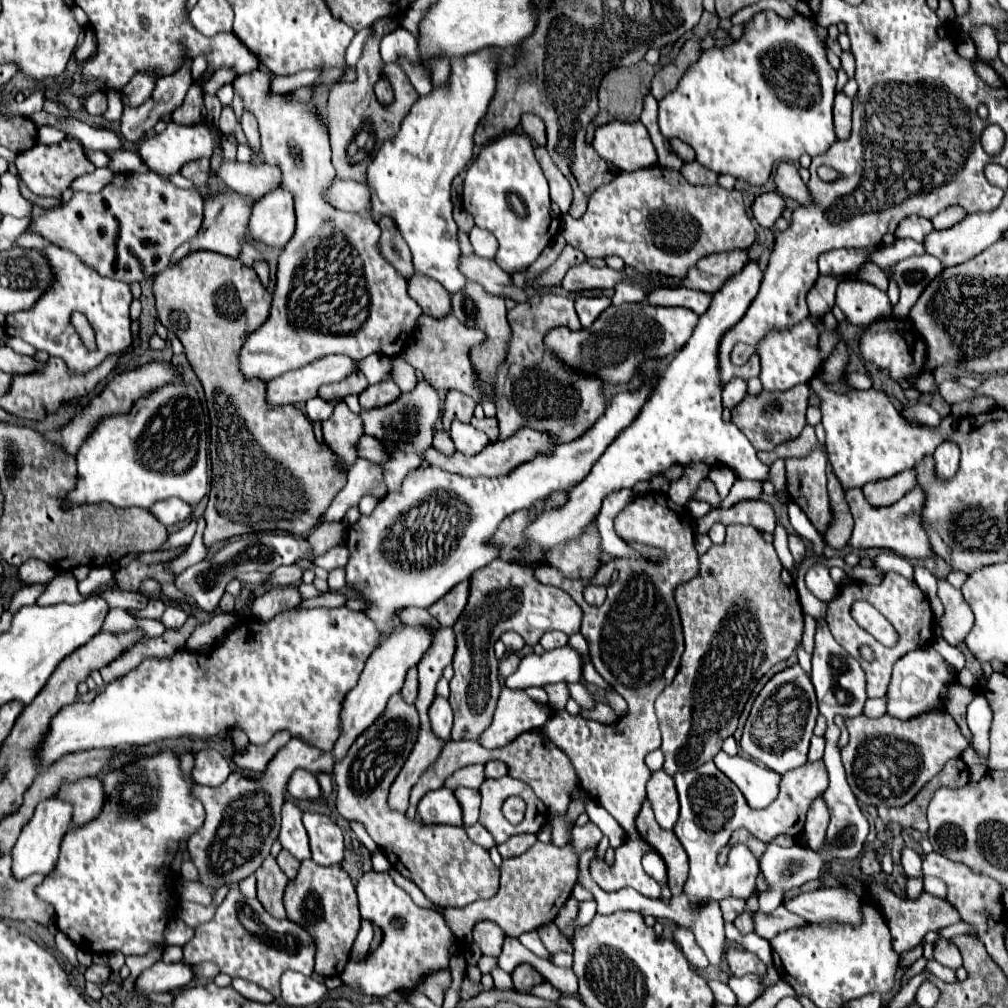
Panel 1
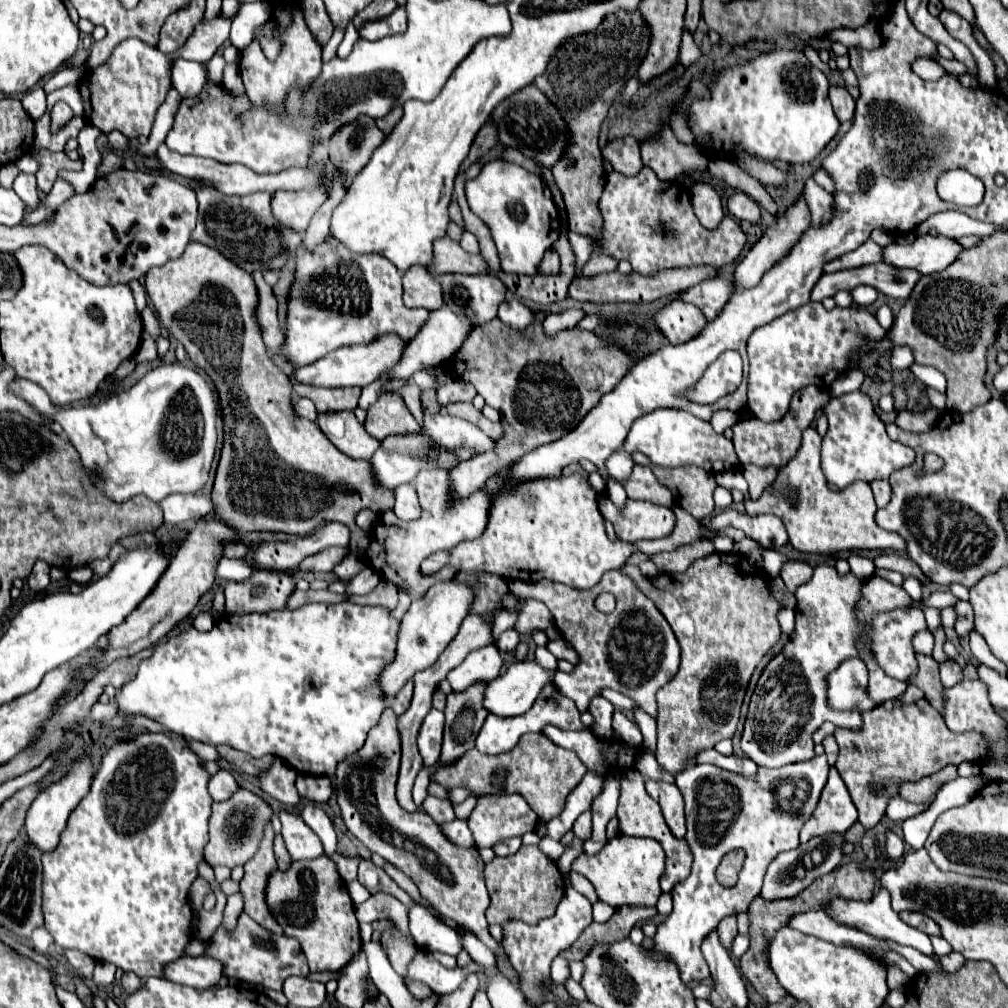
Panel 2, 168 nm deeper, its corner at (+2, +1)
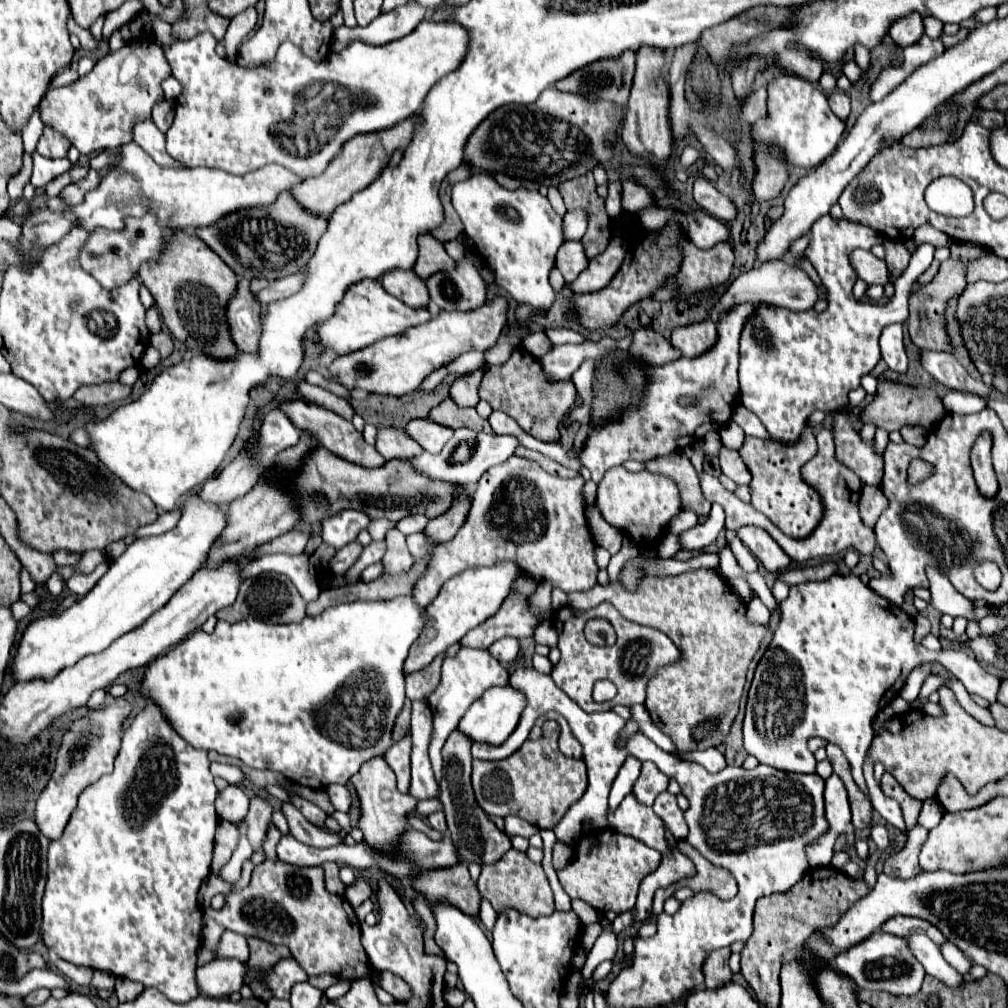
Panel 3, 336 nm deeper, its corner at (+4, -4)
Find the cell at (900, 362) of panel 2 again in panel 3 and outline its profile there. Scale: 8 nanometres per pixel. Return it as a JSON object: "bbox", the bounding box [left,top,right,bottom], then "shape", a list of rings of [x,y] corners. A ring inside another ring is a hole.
{"bbox":[920,351,992,395],"shape":[[[920,351],[920,363],[928,369],[928,373],[946,385],[952,391],[966,391],[974,395],[986,395],[992,391],[992,385],[986,387],[982,381],[972,379],[966,369],[950,355],[950,353],[938,353],[938,351]]]}

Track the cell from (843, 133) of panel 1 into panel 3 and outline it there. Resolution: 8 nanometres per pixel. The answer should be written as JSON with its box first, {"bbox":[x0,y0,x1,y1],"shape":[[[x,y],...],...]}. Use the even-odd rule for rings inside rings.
{"bbox":[828,91,850,119],"shape":[[[834,91],[830,97],[828,97],[828,103],[830,103],[830,109],[840,117],[840,119],[846,119],[850,115],[850,97],[842,91]]]}

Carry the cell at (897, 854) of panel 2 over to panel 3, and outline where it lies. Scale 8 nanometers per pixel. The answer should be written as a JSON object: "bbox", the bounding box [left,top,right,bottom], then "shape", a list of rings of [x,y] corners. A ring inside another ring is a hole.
{"bbox":[870,825,892,851],"shape":[[[872,825],[872,827],[870,827],[870,837],[872,837],[872,841],[878,845],[878,849],[882,849],[882,851],[892,845],[892,841],[890,841],[888,831],[886,831],[884,825]]]}

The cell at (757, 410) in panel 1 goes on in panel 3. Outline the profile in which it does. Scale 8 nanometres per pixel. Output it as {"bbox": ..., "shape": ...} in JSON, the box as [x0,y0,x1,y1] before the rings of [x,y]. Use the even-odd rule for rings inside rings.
{"bbox":[738,429,822,539],"shape":[[[804,429],[800,435],[800,441],[794,447],[780,445],[774,441],[762,441],[756,437],[746,437],[742,449],[738,451],[740,457],[744,459],[746,467],[752,473],[750,481],[750,495],[752,495],[752,505],[758,509],[762,515],[766,515],[782,533],[794,539],[804,539],[814,531],[814,525],[822,521],[822,499],[802,481],[800,469],[814,453],[818,451],[816,439],[812,429]]]}

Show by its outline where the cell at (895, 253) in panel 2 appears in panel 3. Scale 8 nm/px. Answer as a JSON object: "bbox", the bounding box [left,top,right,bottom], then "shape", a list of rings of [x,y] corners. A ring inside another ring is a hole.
{"bbox":[850,249,890,285],"shape":[[[854,249],[850,253],[850,265],[856,271],[856,277],[868,285],[886,285],[886,279],[890,275],[886,269],[886,261],[874,257],[864,249]]]}

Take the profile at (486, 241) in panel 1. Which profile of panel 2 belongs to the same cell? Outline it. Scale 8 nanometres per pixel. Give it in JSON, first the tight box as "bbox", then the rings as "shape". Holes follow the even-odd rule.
{"bbox":[460,232,480,254],"shape":[[[464,232],[462,234],[462,240],[460,240],[460,246],[470,252],[470,254],[480,254],[480,244],[476,240],[476,236],[472,232]]]}

